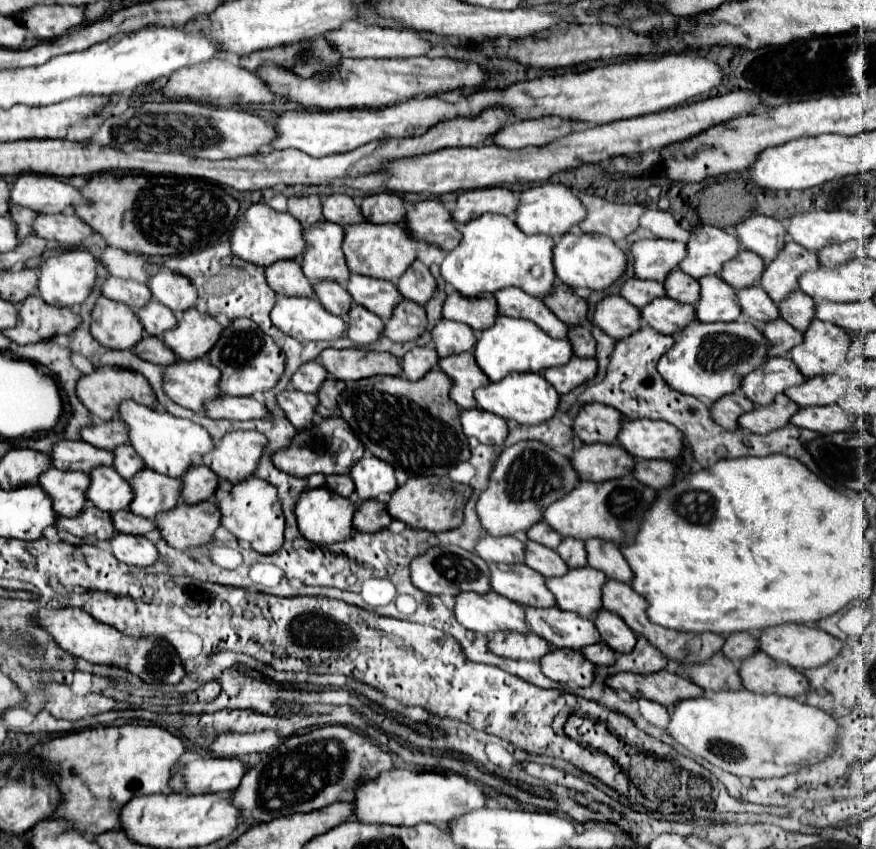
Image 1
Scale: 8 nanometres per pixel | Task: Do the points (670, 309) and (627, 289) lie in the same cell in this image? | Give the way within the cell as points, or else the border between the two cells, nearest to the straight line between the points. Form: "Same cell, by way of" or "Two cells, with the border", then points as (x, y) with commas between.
Two cells, with the border (641, 309), (645, 308), (645, 305), (650, 304), (650, 302), (652, 302), (653, 299), (667, 297)

